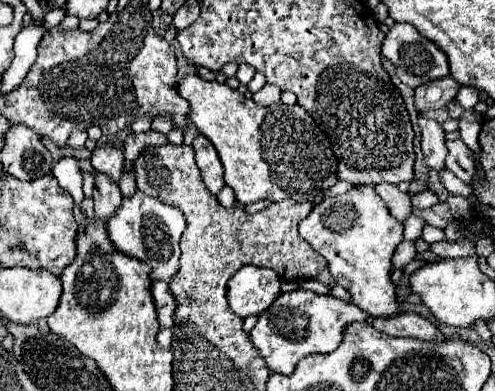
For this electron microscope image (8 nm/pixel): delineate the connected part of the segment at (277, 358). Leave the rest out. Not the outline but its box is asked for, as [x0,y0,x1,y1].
[251,289,365,375]

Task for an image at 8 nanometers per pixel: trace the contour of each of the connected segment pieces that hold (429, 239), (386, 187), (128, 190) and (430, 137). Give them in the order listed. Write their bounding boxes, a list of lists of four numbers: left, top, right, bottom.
[[422,225,444,244],[375,183,413,223],[119,173,137,197],[419,117,447,173]]

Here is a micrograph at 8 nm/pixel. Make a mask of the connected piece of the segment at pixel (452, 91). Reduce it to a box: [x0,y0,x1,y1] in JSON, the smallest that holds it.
[415,77,459,111]

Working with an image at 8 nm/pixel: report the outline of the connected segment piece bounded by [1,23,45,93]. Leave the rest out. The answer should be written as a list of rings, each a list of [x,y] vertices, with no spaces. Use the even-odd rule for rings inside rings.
[[[31,23],[29,27],[23,27],[15,39],[15,57],[11,67],[1,77],[1,93],[13,91],[17,85],[23,83],[27,71],[37,59],[37,45],[41,37],[45,35],[43,23]]]

